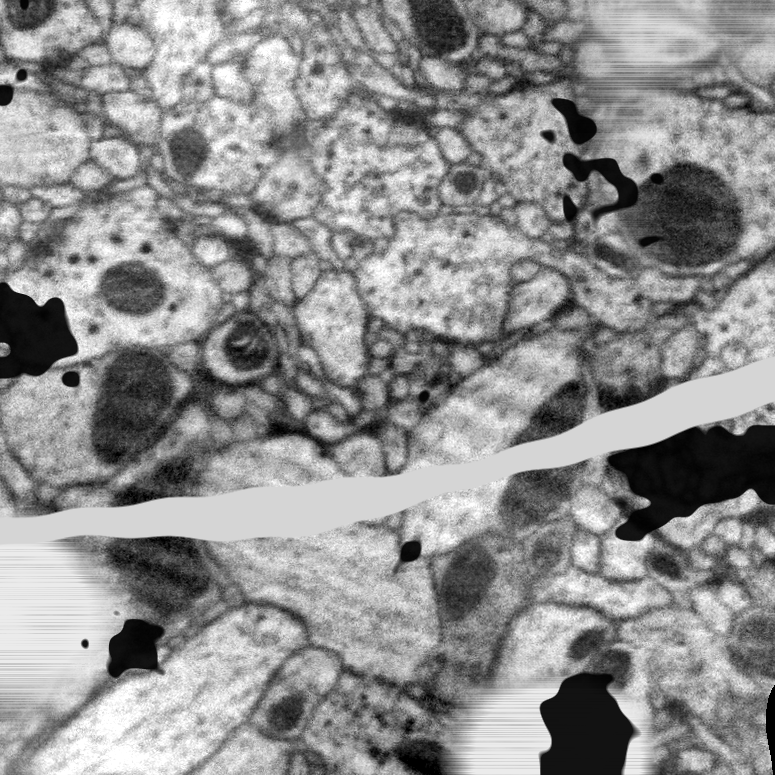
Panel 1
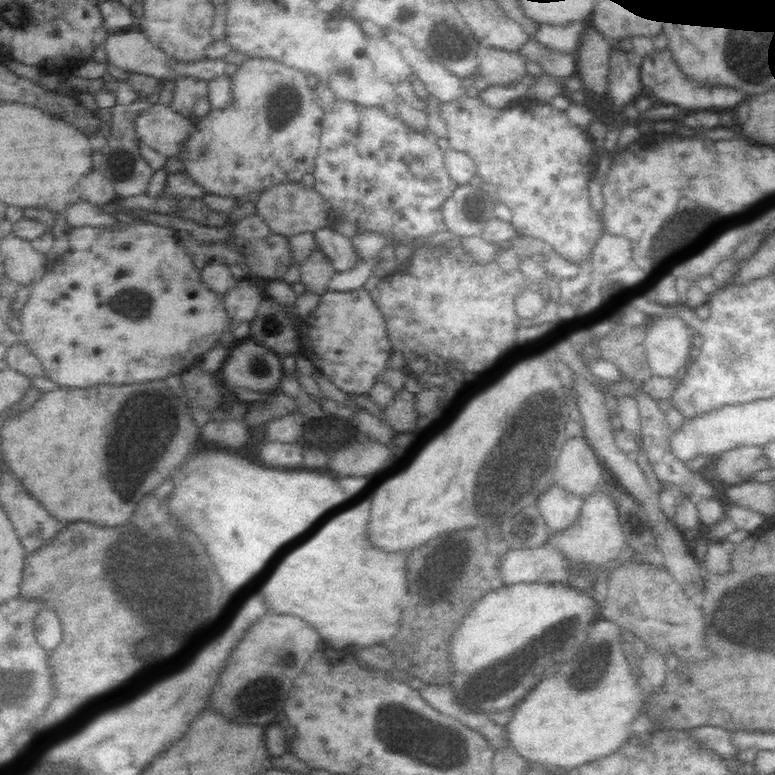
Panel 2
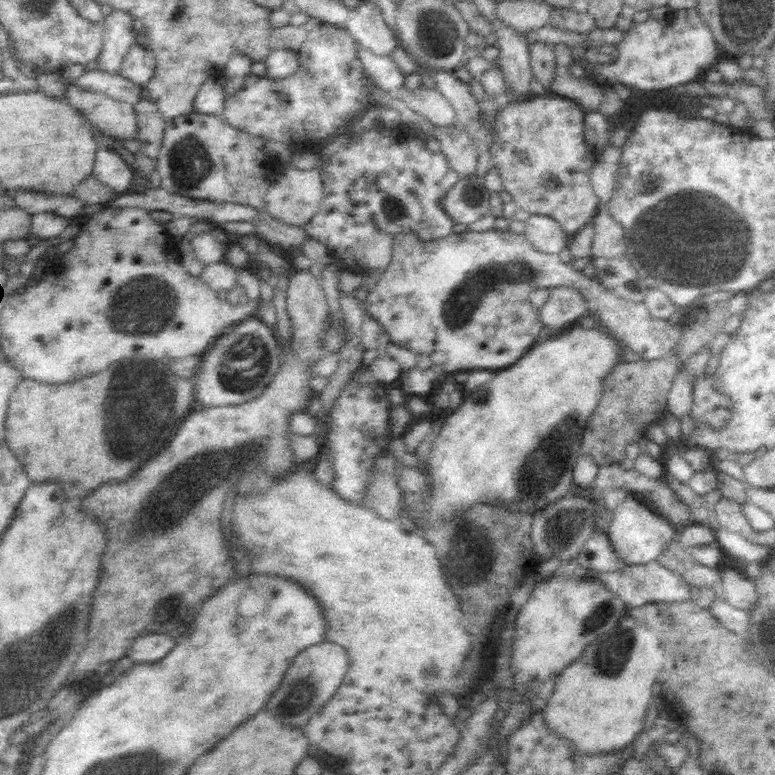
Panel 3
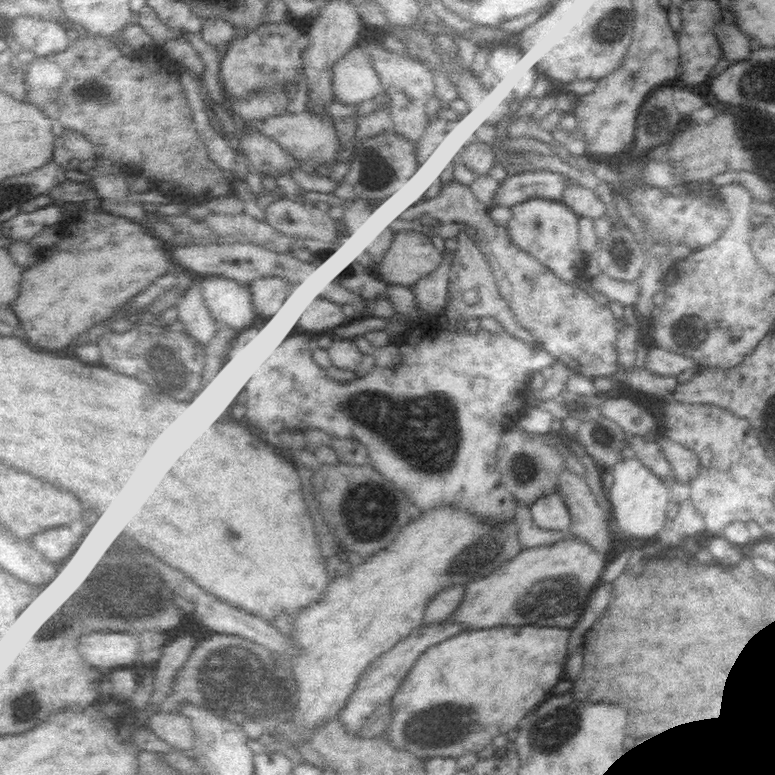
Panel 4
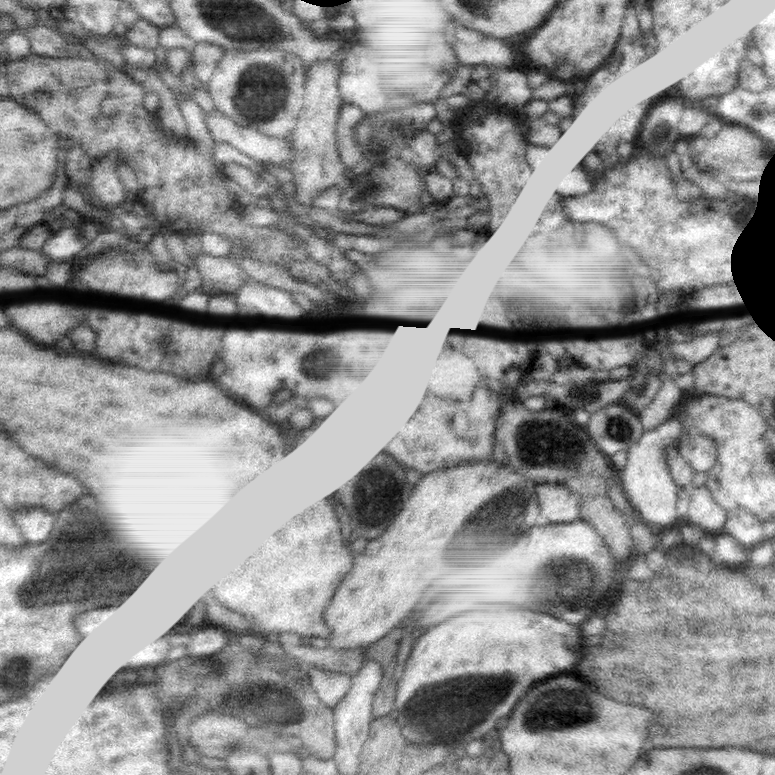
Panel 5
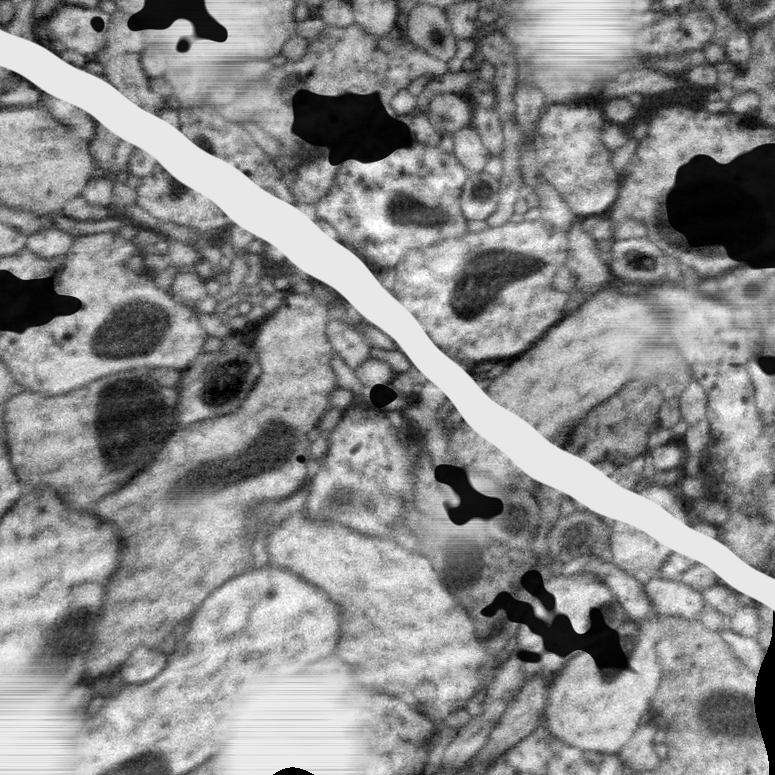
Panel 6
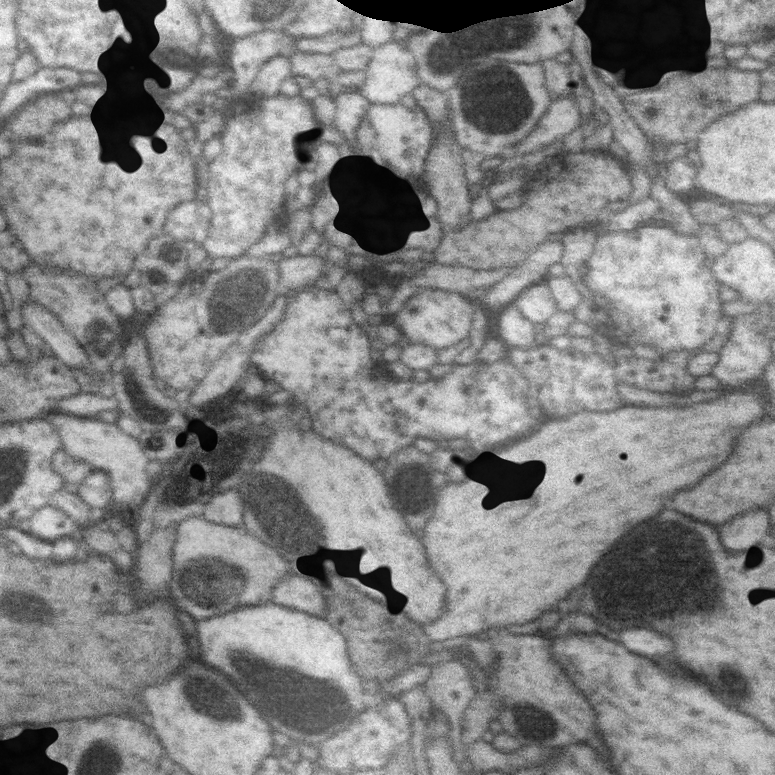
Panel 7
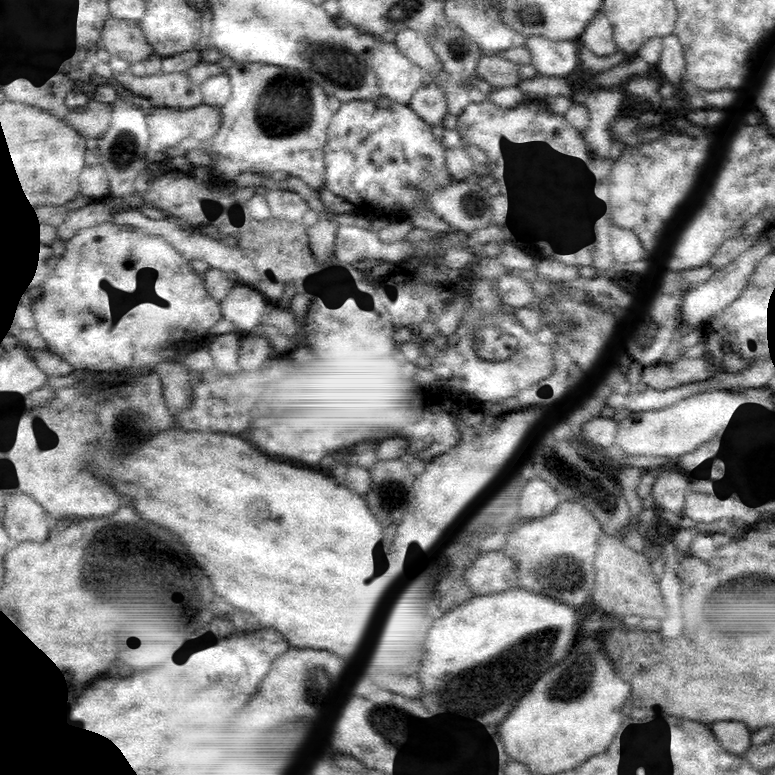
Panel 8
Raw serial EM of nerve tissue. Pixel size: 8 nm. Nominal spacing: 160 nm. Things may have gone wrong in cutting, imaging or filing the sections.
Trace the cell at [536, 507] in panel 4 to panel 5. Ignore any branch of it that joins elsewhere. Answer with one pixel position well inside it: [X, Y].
[555, 504]

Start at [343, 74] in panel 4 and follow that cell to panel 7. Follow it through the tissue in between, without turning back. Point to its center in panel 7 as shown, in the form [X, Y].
[392, 74]

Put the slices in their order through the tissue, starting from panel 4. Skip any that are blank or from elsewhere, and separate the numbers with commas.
4, 5, 7, 8, 2, 1, 3, 6

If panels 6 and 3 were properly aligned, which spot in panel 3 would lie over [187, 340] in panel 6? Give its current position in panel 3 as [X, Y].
[200, 322]

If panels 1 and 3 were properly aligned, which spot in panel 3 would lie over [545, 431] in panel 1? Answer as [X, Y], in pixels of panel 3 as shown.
[548, 446]

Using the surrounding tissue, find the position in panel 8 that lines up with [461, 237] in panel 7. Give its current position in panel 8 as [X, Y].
[322, 243]

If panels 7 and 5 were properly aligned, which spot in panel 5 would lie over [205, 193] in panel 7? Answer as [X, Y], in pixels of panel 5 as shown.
[580, 219]

